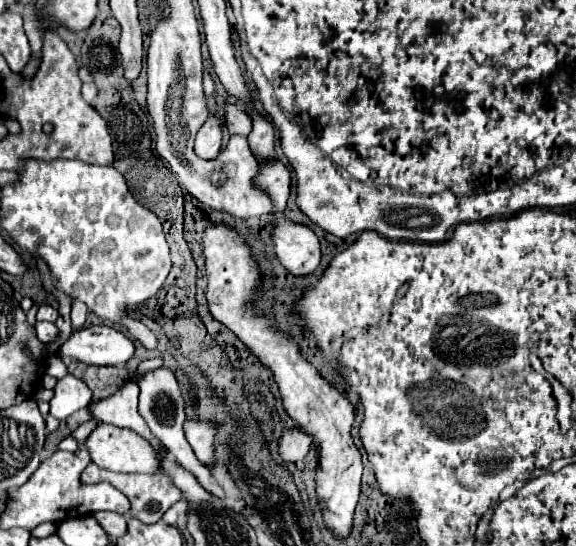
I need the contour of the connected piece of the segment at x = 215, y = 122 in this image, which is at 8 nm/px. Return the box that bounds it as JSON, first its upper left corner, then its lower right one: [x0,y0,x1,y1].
[195,115,223,159]

